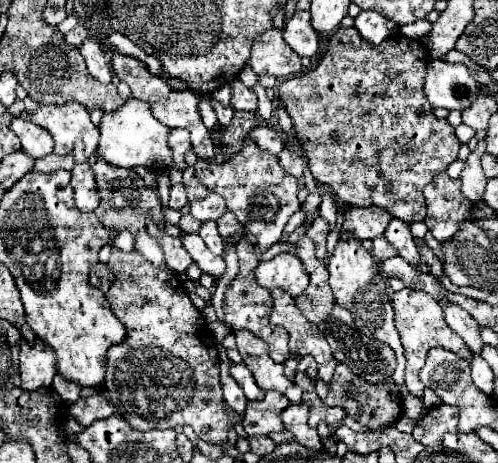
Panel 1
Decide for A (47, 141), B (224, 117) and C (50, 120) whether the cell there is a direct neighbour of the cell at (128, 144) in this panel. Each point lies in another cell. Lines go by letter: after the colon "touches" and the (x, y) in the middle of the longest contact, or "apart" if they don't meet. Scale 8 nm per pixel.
A: apart
B: apart
C: touches (98, 139)

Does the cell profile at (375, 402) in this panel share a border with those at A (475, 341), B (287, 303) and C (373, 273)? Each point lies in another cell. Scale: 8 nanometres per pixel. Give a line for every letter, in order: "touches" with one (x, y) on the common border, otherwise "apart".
A: apart
B: touches (331, 378)
C: touches (398, 387)

